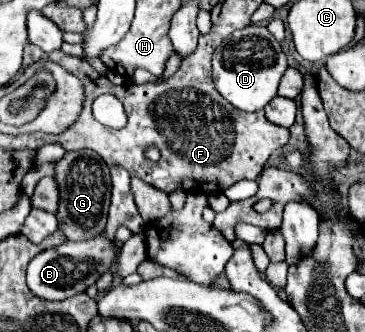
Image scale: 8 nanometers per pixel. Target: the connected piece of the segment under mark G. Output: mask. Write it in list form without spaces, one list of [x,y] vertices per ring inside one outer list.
[[[80,149],[80,151],[68,151],[56,165],[54,165],[54,181],[60,191],[60,203],[58,203],[58,223],[64,235],[70,241],[82,241],[98,235],[106,227],[108,207],[110,207],[110,169],[96,155],[92,149]]]

